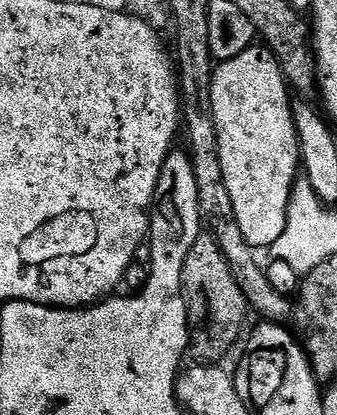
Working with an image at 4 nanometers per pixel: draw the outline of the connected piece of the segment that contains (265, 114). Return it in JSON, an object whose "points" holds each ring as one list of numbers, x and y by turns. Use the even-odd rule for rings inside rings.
{"points":[[255,43,250,48,244,50,240,55,232,59,221,62,214,70,212,79,212,115,216,119,216,135,220,143,220,167,224,167,224,183,228,195,232,199,232,211,234,212,234,222,240,227,240,235,246,244,255,251,269,250,271,245,284,235,286,230,286,220,288,219,288,209,290,207,290,196,294,194,294,182,300,177,300,150,298,147,298,128,294,122,292,93,286,83,286,76,282,73,282,68,278,58,269,49,261,44]]}

